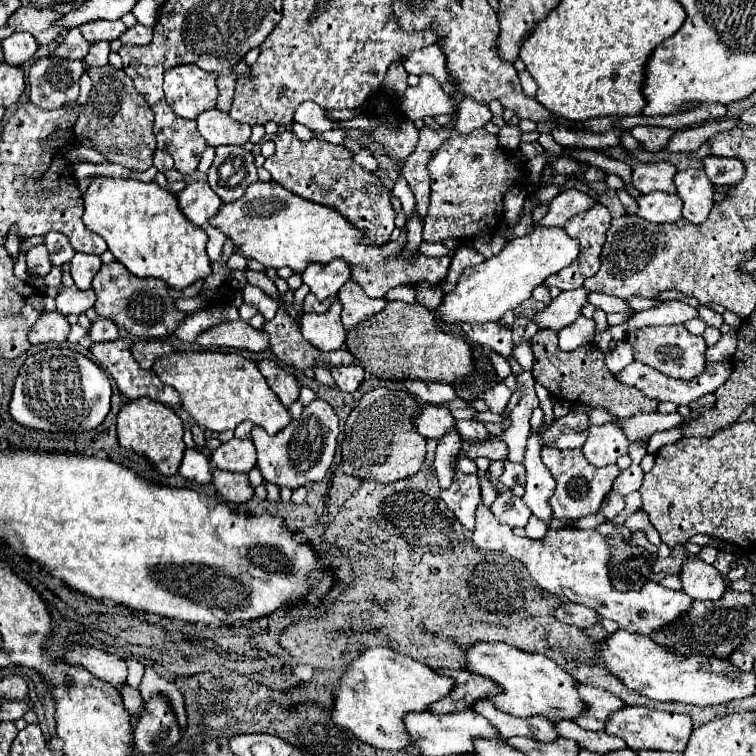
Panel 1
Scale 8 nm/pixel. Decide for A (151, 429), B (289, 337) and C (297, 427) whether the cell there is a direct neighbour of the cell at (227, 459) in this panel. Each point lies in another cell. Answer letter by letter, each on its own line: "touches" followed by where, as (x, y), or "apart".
A: apart
B: apart
C: touches (255, 451)

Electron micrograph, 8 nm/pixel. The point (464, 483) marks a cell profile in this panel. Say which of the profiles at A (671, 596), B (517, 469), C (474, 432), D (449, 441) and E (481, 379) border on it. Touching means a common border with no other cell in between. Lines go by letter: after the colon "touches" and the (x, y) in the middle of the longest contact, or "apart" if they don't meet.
A: touches (474, 516)
B: apart
C: apart
D: touches (451, 480)
E: apart

